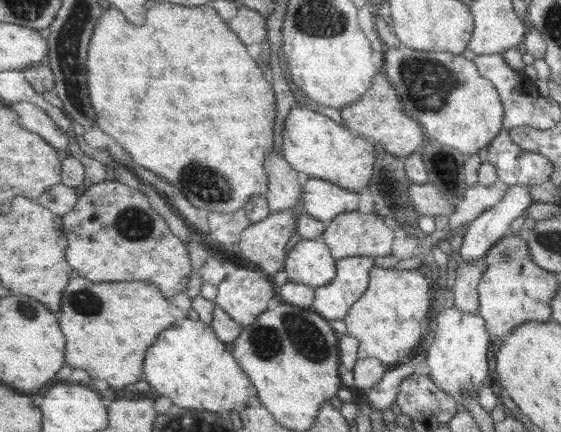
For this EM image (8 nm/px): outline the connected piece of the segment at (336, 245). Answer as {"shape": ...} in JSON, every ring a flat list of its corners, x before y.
{"shape":[[356,212,345,213,326,224,320,240,329,248,331,256,338,262,343,257,368,256,386,257,392,253,398,231,389,227,388,222,376,214,363,215]]}

